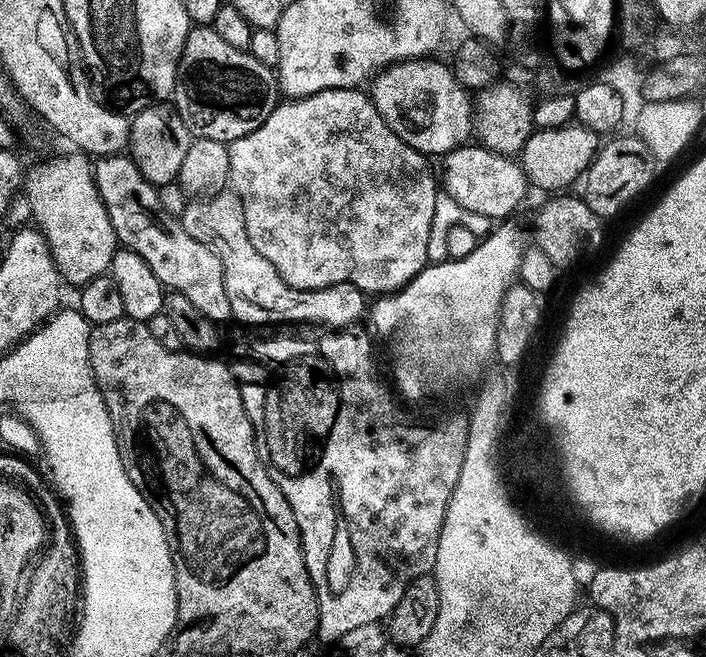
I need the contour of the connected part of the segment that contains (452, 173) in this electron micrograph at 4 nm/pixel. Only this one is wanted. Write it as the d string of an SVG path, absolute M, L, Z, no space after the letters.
M469 142L463 146L457 146L454 150L450 150L442 158L444 164L444 180L442 176L442 188L450 198L468 211L474 214L488 215L492 221L500 222L515 210L519 204L525 203L525 193L529 191L530 185L524 178L524 172L520 169L519 163L511 156L503 156L500 153L491 152L476 142Z

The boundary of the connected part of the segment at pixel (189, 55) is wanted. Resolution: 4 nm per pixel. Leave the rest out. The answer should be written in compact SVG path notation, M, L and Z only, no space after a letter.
M192 26L188 29L176 67L176 81L170 100L193 137L214 138L214 142L229 145L238 138L246 138L246 134L254 134L254 130L270 118L278 103L278 76L273 68L251 56L248 49L229 46L211 26Z

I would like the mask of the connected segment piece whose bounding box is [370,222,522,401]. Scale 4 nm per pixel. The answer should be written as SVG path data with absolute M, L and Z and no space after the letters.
M500 222L493 227L487 236L477 243L475 250L467 254L464 258L451 260L449 258L440 263L429 263L422 269L413 280L407 284L379 297L380 300L376 305L371 305L370 316L372 312L372 328L388 343L388 352L392 355L392 376L391 383L394 385L395 391L399 393L405 401L408 400L424 400L427 396L432 396L435 392L448 392L451 388L460 388L463 384L472 384L475 380L481 379L482 373L485 371L484 363L488 358L492 358L496 351L496 331L499 328L499 312L500 304L504 300L504 295L510 285L517 279L519 270L519 260L522 249L522 241L520 242L520 228L516 224L508 224L512 222Z

